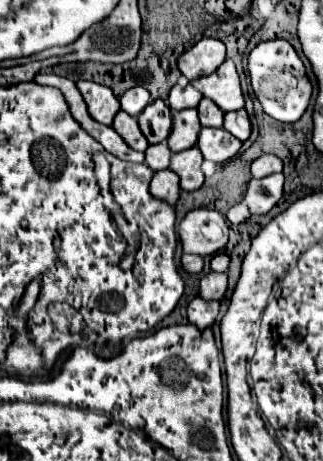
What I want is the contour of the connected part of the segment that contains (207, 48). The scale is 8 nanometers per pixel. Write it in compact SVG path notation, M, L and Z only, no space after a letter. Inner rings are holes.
M203 38L177 58L177 68L187 80L207 76L225 60L225 44L215 38Z

